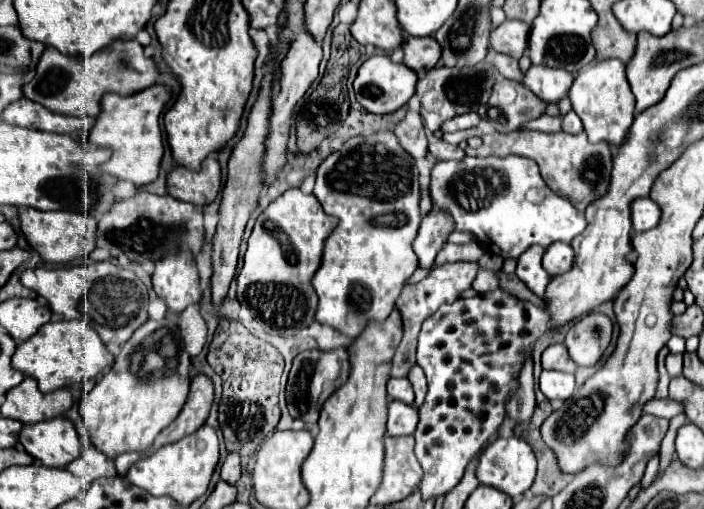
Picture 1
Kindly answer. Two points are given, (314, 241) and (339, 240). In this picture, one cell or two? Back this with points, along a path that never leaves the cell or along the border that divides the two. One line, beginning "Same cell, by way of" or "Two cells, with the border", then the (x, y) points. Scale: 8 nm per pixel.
Two cells, with the border (319, 202), (328, 215), (339, 219), (339, 223), (325, 240), (320, 268), (316, 271), (312, 281)

